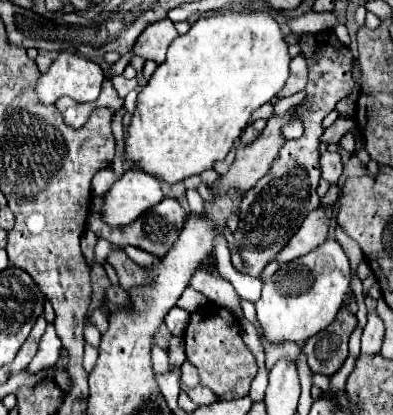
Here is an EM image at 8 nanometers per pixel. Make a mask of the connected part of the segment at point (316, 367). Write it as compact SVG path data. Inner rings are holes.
M341 304L337 318L329 328L311 336L303 344L303 352L307 356L307 364L313 372L333 376L347 358L347 342L351 332L357 326L355 314L351 314L347 304Z

